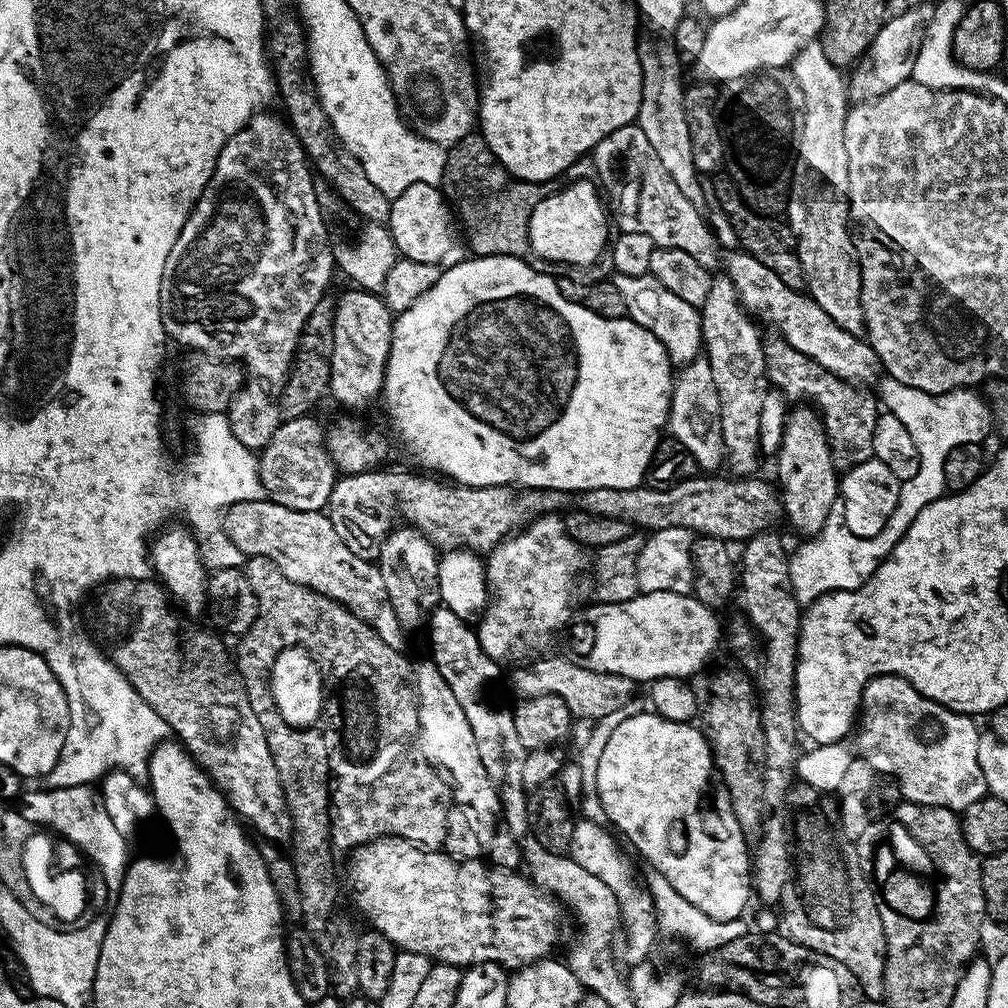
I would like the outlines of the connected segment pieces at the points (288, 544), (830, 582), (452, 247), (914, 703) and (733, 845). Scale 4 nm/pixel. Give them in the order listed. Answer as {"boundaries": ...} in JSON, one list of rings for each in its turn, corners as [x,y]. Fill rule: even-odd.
{"boundaries":[[[[267,498],[235,504],[227,511],[225,534],[242,550],[245,557],[261,555],[270,558],[278,570],[290,580],[329,596],[365,620],[382,641],[392,648],[400,648],[402,625],[388,600],[386,582],[382,582],[379,563],[358,558],[334,531],[324,512],[290,510]]],[[[889,379],[878,391],[878,400],[887,411],[892,412],[906,430],[910,430],[910,438],[914,438],[914,446],[918,446],[918,474],[914,478],[903,481],[898,494],[898,506],[894,514],[873,536],[856,536],[849,530],[839,511],[832,511],[828,521],[819,534],[805,539],[804,544],[791,553],[788,561],[790,582],[801,606],[807,606],[827,592],[854,590],[862,586],[875,574],[878,566],[892,553],[894,546],[910,530],[910,522],[918,518],[918,514],[926,506],[936,503],[945,495],[944,467],[946,454],[959,444],[979,444],[987,441],[988,431],[993,431],[994,417],[991,407],[983,395],[980,396],[971,387],[955,388],[952,392],[943,392],[935,396],[929,392],[918,390],[914,386],[906,386],[902,382]]],[[[415,183],[391,201],[386,226],[391,230],[397,253],[403,259],[438,265],[443,270],[460,264],[468,254],[452,224],[455,230],[454,216],[443,191],[435,184]]],[[[876,676],[864,688],[864,693],[860,699],[860,713],[858,716],[858,731],[855,733],[856,744],[860,747],[859,759],[870,762],[872,769],[878,774],[891,778],[900,785],[903,799],[909,804],[925,804],[926,806],[942,806],[951,808],[953,812],[963,813],[966,806],[978,802],[988,792],[986,778],[982,774],[982,766],[978,766],[978,742],[982,735],[981,729],[976,729],[977,721],[973,717],[964,715],[963,712],[955,712],[930,698],[926,698],[909,680],[904,680],[900,676]]],[[[651,710],[619,720],[613,723],[610,738],[606,746],[602,746],[596,775],[596,793],[607,823],[620,836],[624,835],[648,859],[647,867],[662,874],[662,878],[666,878],[666,882],[670,882],[670,886],[674,886],[690,906],[698,906],[702,914],[715,920],[741,919],[745,915],[748,896],[750,900],[753,895],[749,841],[740,833],[732,810],[722,812],[727,831],[719,831],[719,838],[706,834],[696,815],[696,785],[700,785],[705,776],[714,774],[708,737],[695,723],[679,724]]]]}

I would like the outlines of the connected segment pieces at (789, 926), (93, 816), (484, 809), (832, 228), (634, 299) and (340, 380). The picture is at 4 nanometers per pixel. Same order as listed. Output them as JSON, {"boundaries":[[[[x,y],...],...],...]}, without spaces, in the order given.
{"boundaries":[[[[856,872],[854,876],[854,920],[852,926],[848,926],[842,932],[824,932],[812,928],[808,922],[792,916],[782,916],[783,931],[791,936],[797,944],[806,946],[815,952],[826,954],[830,958],[838,958],[850,974],[854,974],[861,983],[865,997],[869,1000],[884,1000],[884,931],[882,930],[882,918],[878,918],[878,906],[872,893],[872,885],[868,882],[860,882]]],[[[91,785],[82,787],[42,788],[34,792],[27,792],[22,800],[26,804],[21,807],[23,817],[33,824],[53,830],[52,827],[75,845],[81,853],[98,866],[108,892],[108,902],[114,904],[120,894],[122,882],[125,880],[125,870],[130,863],[128,856],[129,841],[115,829],[110,814],[106,813],[103,795]]],[[[425,660],[413,667],[413,683],[419,712],[420,746],[424,756],[435,766],[453,792],[453,801],[472,814],[481,843],[481,855],[495,867],[515,871],[521,867],[523,851],[519,839],[504,820],[504,808],[496,784],[479,757],[477,738],[458,698],[442,677],[435,663]]],[[[818,42],[807,44],[790,65],[804,99],[804,117],[796,151],[796,165],[786,205],[786,222],[796,235],[798,258],[804,271],[804,288],[812,301],[842,330],[852,336],[865,331],[860,305],[862,278],[856,242],[850,231],[848,187],[850,162],[846,162],[846,118],[850,97],[846,76],[826,58]]],[[[616,272],[614,283],[618,286],[622,299],[626,301],[627,319],[638,322],[638,326],[650,330],[650,334],[654,334],[654,338],[662,342],[662,346],[668,352],[668,359],[673,365],[689,364],[691,360],[701,355],[702,330],[700,329],[700,310],[697,305],[682,302],[678,294],[670,294],[666,286],[662,286],[662,282],[658,282],[658,278],[654,278],[651,274],[631,276]]],[[[351,290],[340,301],[335,301],[332,313],[332,329],[334,330],[334,358],[332,359],[331,399],[345,404],[348,408],[364,408],[372,399],[381,395],[384,387],[384,370],[388,366],[390,342],[392,341],[392,325],[394,314],[384,305],[377,293],[363,290]]]]}

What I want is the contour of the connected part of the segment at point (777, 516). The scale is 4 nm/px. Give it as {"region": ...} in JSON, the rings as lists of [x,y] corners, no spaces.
{"region":[[[697,474],[668,488],[599,488],[579,493],[575,497],[575,507],[581,512],[606,518],[622,518],[637,529],[689,528],[694,534],[716,536],[725,542],[746,542],[782,520],[780,493],[773,485],[771,488],[766,481],[757,478],[727,480],[720,475]]]}

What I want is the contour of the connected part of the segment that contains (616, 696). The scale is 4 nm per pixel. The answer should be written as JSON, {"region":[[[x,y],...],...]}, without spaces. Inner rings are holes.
{"region":[[[548,656],[545,660],[536,660],[533,664],[518,669],[512,676],[512,688],[517,692],[517,697],[529,700],[542,694],[558,694],[558,698],[562,698],[562,702],[566,702],[572,711],[573,717],[594,718],[593,720],[609,719],[617,715],[616,712],[631,700],[636,688],[635,681],[624,675],[590,670],[575,659],[564,656]]]}

